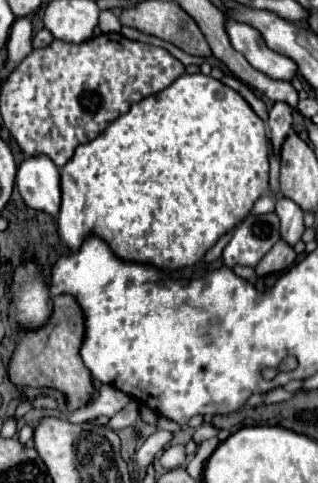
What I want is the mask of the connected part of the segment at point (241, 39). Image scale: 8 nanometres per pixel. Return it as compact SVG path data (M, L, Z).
M226 18L226 32L234 50L244 54L244 58L260 72L276 80L292 80L296 76L298 72L296 64L290 58L270 50L264 44L262 34L250 24L238 22L234 18Z

